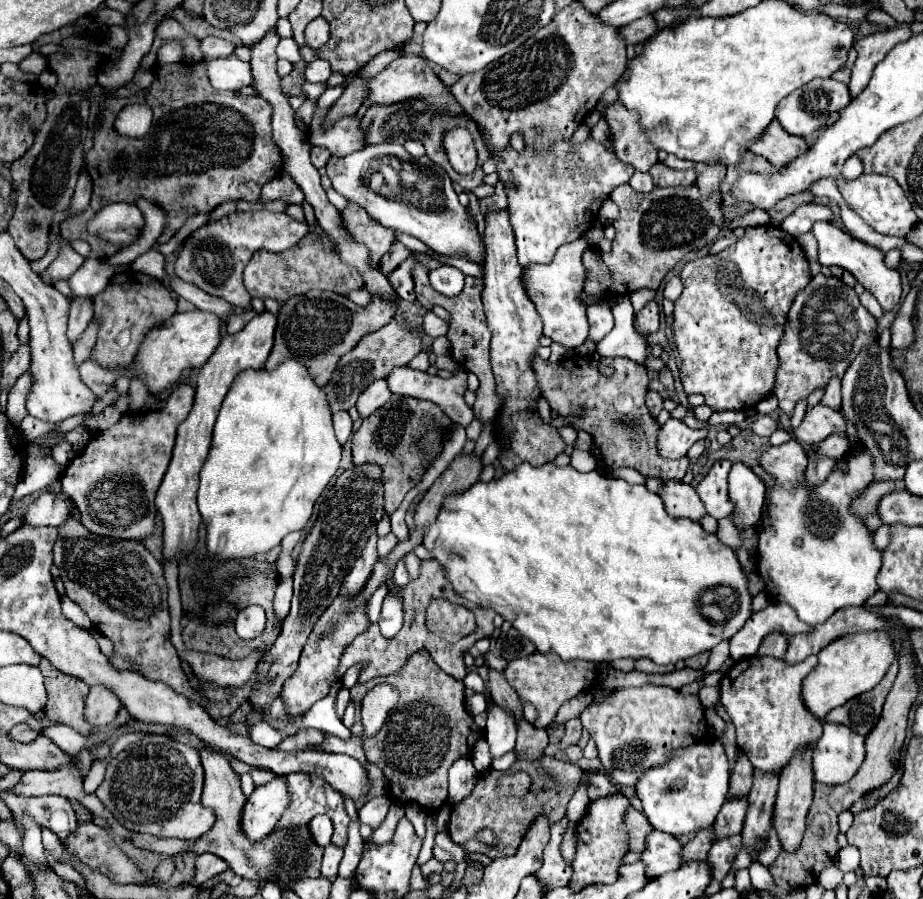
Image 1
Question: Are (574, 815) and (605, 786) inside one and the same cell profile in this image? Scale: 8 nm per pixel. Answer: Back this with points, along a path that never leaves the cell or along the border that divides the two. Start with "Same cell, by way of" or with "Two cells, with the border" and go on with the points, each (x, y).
Two cells, with the border (591, 799), (588, 796), (588, 792), (586, 792), (586, 786), (590, 782), (590, 776), (598, 771)

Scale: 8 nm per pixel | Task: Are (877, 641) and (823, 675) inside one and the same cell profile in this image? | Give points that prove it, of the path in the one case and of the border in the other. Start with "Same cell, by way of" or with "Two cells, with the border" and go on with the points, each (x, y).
Same cell, by way of (831, 675)

